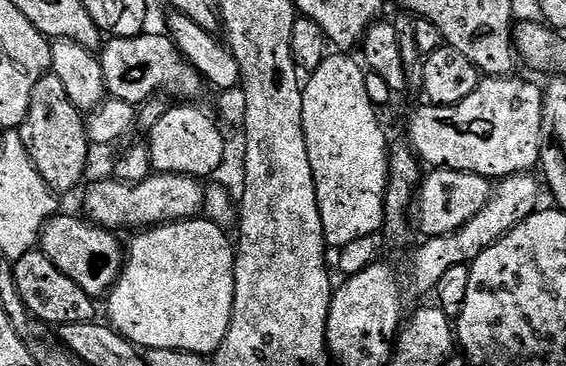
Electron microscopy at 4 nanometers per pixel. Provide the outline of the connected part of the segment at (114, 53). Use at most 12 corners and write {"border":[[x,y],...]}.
{"border":[[166,33],[111,38],[108,95],[199,100],[203,78]]}

